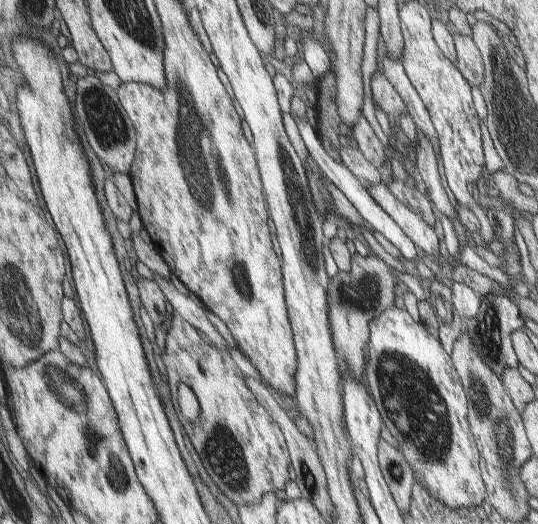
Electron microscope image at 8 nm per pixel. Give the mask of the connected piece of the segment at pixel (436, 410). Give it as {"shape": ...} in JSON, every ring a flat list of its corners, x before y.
{"shape":[[393,306,378,318,370,321,369,362,365,381,383,417,385,428,399,444,414,470,418,482,449,508,475,508,487,501,488,492,480,470,482,458,470,427,469,399,452,355,443,348,440,340,427,333,409,311]]}

